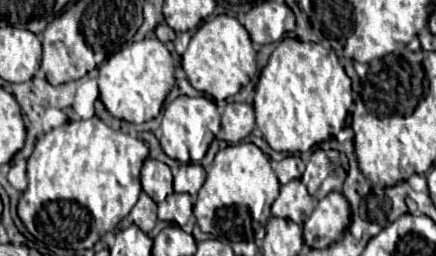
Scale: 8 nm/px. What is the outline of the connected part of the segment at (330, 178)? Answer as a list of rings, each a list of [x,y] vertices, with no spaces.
[[[315,149],[301,181],[309,187],[309,193],[315,199],[323,199],[331,191],[341,191],[347,171],[343,169],[339,155],[335,151]]]

